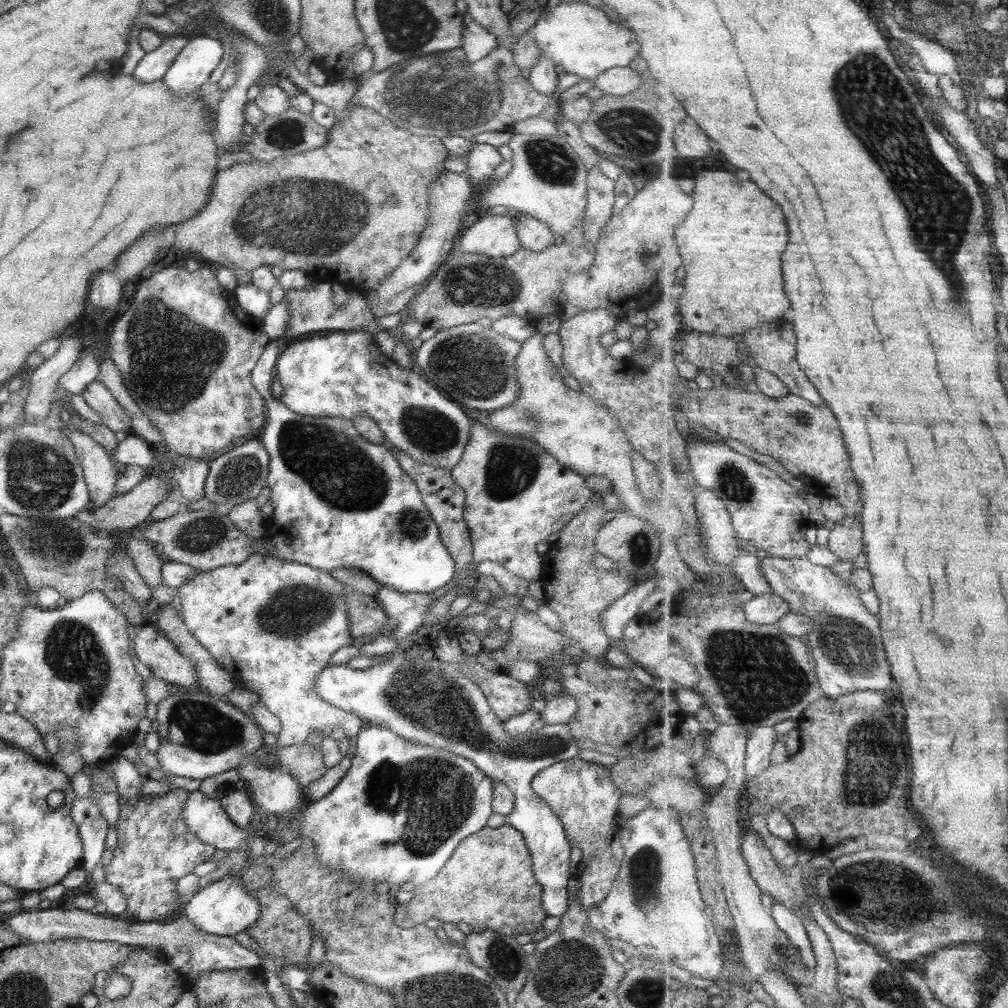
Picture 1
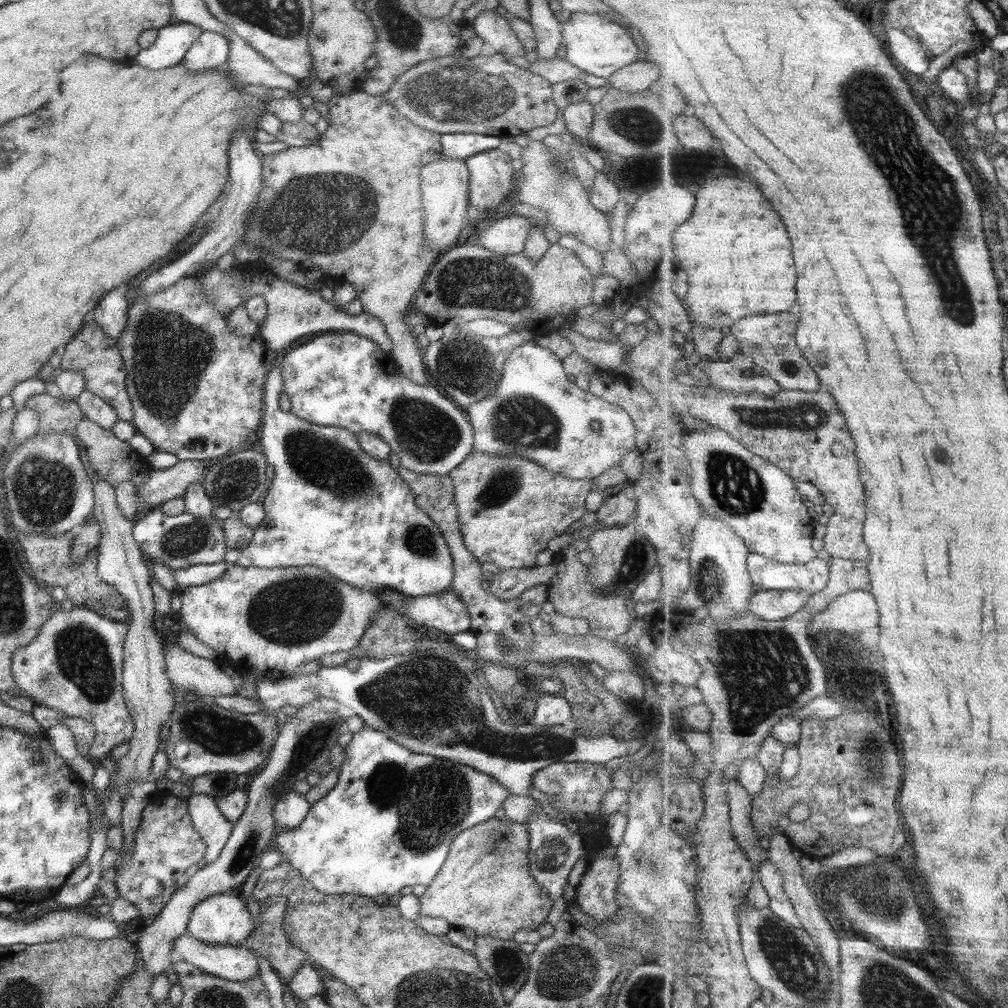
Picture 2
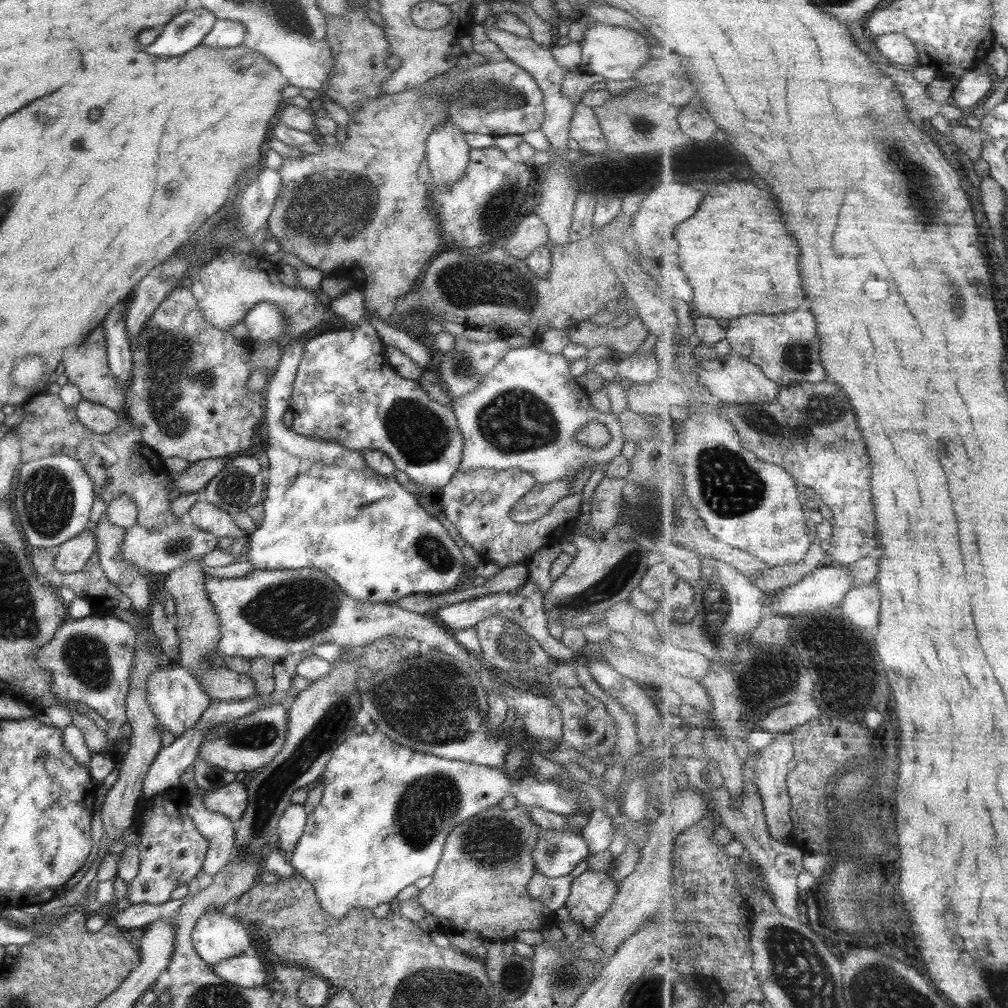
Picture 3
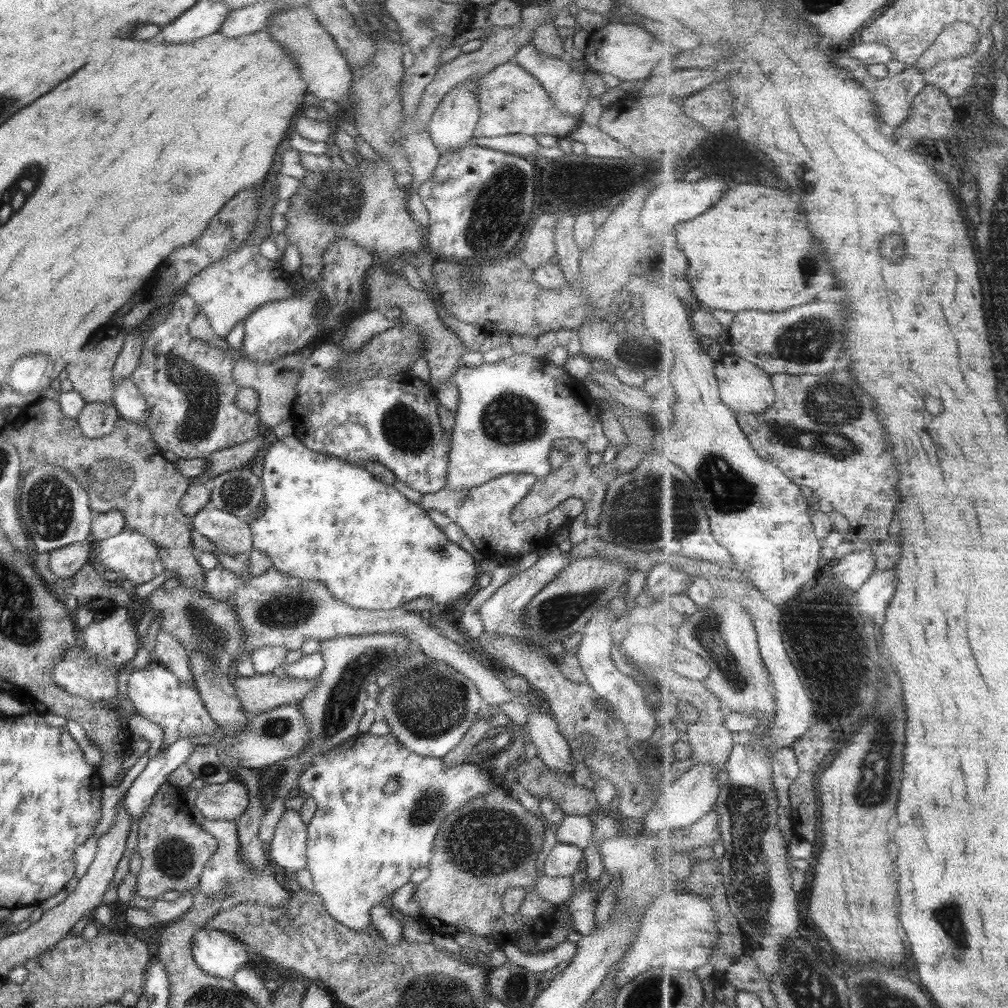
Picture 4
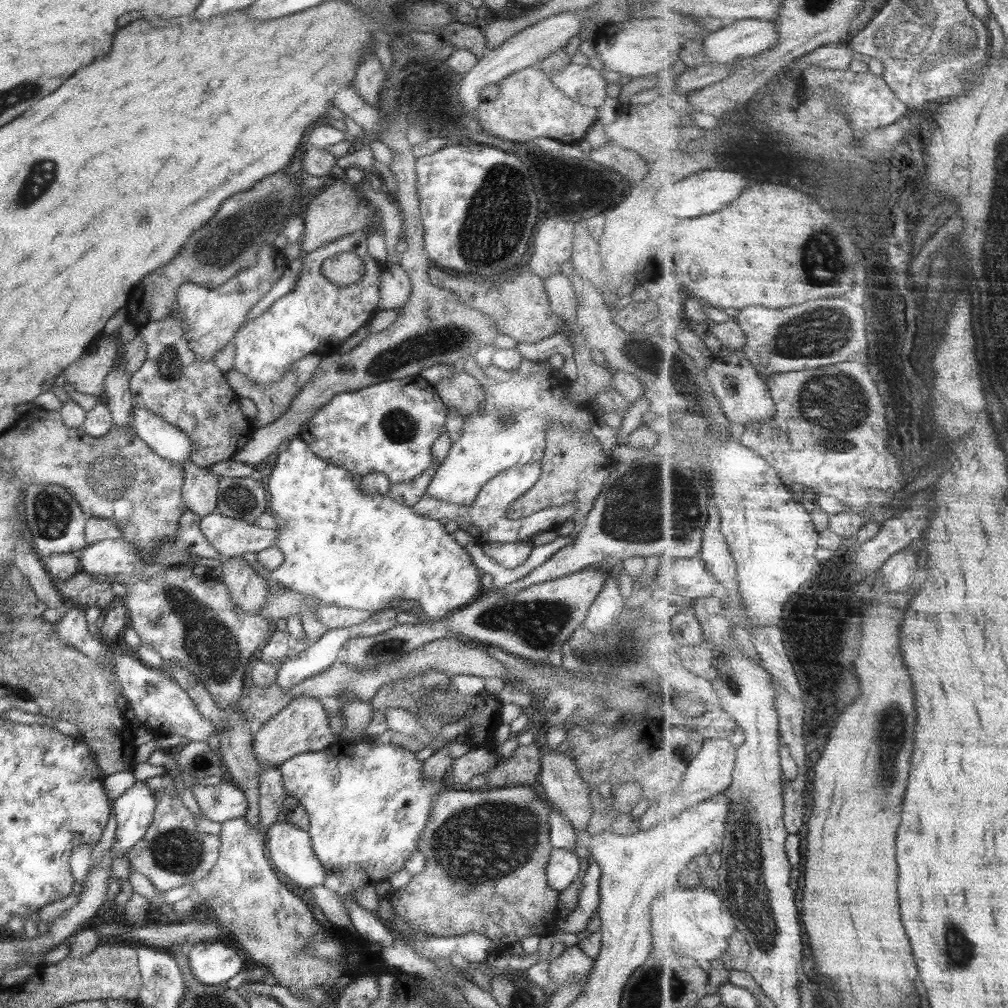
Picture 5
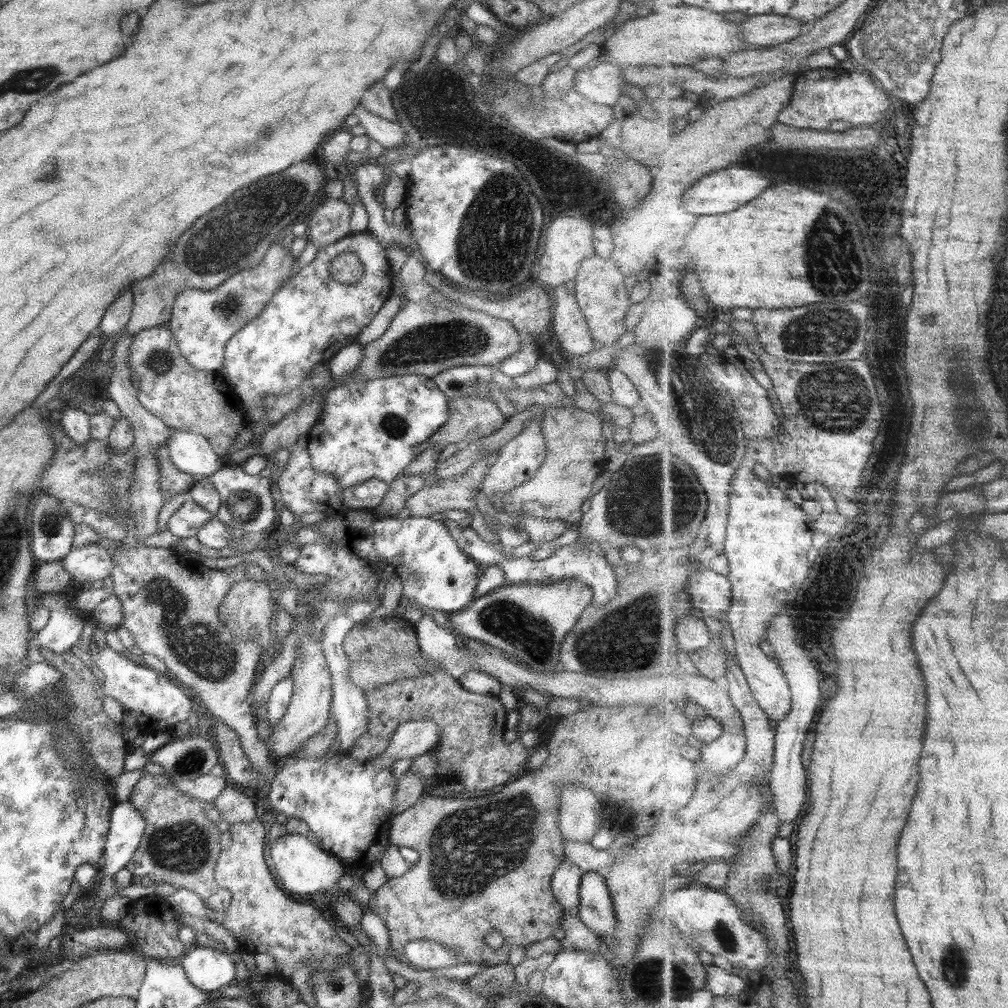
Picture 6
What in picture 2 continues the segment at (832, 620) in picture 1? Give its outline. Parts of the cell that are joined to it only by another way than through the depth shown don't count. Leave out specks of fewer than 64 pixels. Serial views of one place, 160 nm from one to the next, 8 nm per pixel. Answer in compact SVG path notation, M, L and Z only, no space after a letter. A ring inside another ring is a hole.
M750 553L747 562L756 592L807 589L815 594L830 583L830 564L821 558L807 564L783 564L769 557Z

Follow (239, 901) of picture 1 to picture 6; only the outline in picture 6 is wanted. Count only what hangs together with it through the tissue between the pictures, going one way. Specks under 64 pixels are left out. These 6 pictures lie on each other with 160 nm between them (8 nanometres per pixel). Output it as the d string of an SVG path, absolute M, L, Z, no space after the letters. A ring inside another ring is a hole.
M208 946L186 951L178 960L187 981L203 992L233 984L235 963L227 952Z

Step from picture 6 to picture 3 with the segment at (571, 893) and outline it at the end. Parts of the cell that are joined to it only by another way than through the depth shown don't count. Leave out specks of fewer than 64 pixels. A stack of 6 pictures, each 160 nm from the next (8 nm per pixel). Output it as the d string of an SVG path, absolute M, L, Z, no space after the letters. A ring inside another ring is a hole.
M540 830L531 853L535 870L543 876L557 878L569 872L587 858L585 841L577 833Z

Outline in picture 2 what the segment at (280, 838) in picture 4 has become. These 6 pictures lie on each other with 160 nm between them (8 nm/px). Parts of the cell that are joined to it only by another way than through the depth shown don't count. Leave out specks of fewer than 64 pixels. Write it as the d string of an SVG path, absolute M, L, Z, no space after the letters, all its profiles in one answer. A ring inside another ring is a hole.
M290 789L276 802L273 809L273 818L277 830L293 830L303 820L309 807L310 804L305 800L304 795L297 794L293 789Z

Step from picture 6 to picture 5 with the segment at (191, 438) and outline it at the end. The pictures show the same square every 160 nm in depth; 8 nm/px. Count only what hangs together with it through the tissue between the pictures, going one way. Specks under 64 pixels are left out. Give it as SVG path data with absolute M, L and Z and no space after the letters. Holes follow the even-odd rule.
M133 405L130 425L133 432L163 460L179 465L189 461L194 451L189 437L146 408Z

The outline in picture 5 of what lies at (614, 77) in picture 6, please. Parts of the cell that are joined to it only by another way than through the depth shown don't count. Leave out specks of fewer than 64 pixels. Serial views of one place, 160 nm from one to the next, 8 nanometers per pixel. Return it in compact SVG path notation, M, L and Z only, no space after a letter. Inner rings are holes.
M569 63L556 74L549 76L555 88L568 99L591 108L597 108L607 98L605 84L610 78L588 64L577 63Z

